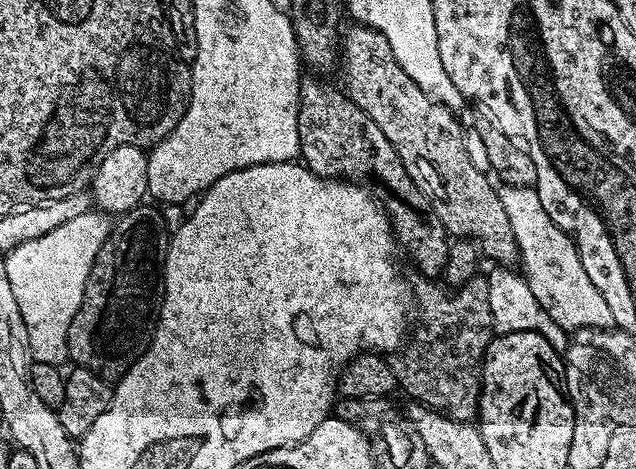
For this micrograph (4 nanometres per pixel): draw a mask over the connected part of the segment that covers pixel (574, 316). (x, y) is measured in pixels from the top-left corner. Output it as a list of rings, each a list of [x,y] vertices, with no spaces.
[[[503,185],[500,199],[515,234],[518,258],[521,258],[524,268],[523,275],[542,308],[560,327],[567,330],[607,325],[611,321],[609,304],[586,274],[575,239],[553,222],[542,206],[535,187]]]

